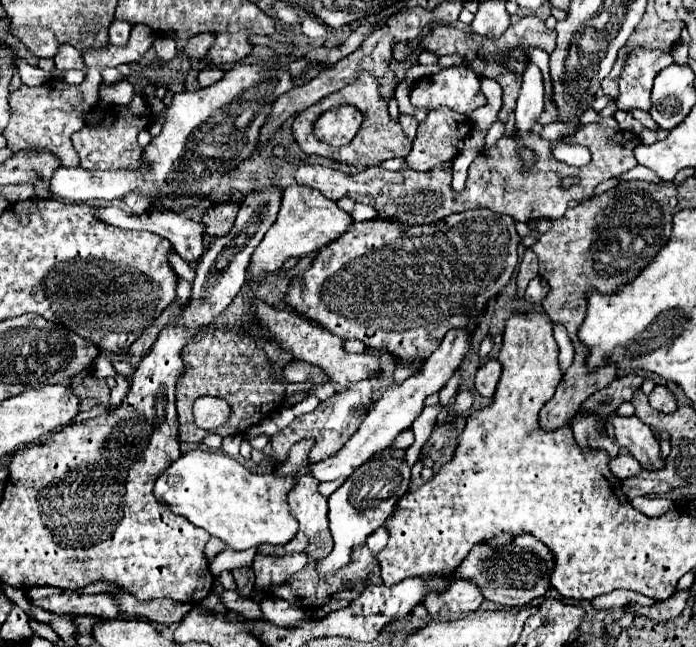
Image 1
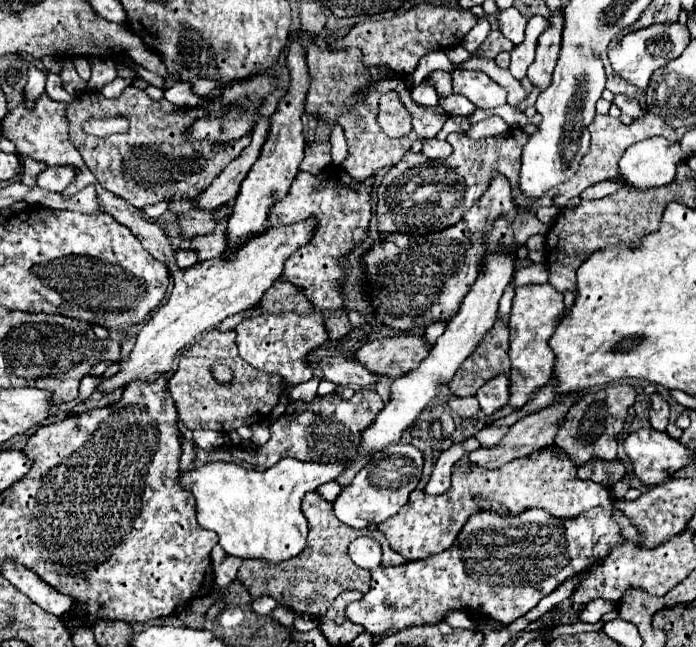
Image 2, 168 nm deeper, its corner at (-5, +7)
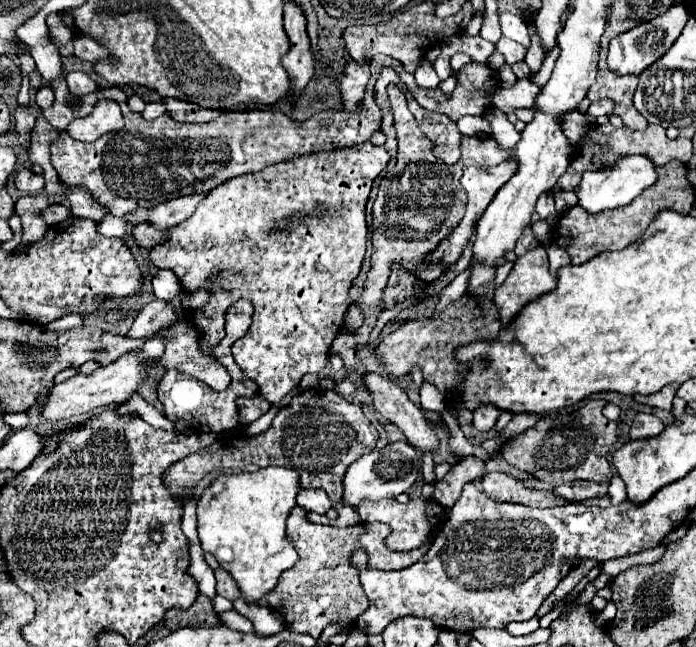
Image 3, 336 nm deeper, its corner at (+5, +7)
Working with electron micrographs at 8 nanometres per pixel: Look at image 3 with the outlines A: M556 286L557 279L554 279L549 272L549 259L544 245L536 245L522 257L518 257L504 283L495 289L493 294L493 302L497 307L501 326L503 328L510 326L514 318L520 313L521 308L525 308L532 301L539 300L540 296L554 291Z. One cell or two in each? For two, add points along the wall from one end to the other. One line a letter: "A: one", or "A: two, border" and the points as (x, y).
A: one

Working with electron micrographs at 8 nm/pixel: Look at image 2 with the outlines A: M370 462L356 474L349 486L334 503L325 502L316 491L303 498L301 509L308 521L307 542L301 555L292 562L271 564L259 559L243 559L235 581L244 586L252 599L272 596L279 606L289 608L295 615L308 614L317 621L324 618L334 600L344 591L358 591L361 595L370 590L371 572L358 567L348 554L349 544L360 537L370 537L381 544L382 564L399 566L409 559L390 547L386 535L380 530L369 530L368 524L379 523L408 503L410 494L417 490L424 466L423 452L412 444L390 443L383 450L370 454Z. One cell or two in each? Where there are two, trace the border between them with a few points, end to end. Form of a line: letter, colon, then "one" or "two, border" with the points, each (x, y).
A: two, border (333, 503), (333, 514), (340, 521), (351, 527), (367, 527)

